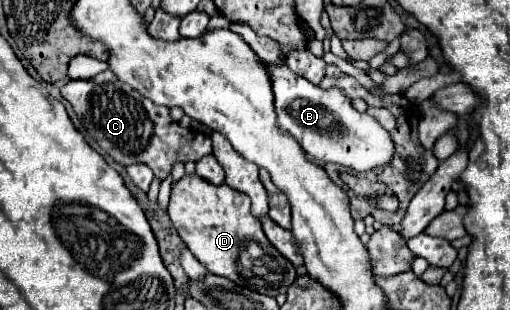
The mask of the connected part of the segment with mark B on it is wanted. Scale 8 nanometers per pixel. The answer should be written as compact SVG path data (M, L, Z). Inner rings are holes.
M269 65L269 71L273 77L277 123L291 133L311 157L325 163L339 163L351 171L379 169L393 159L395 145L391 133L387 133L371 115L359 113L341 89L321 89L293 73L287 65Z

